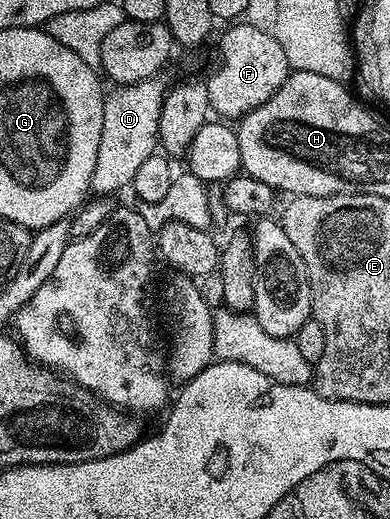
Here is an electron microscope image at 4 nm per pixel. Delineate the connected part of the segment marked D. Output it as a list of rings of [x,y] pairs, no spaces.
[[[159,80],[139,81],[133,85],[119,86],[116,94],[109,96],[104,102],[104,123],[102,139],[98,149],[98,163],[94,165],[94,175],[92,176],[91,192],[96,195],[112,195],[119,189],[127,190],[131,186],[134,175],[138,167],[151,153],[157,152],[160,112],[163,109],[164,98],[166,94],[165,86],[159,85]]]

